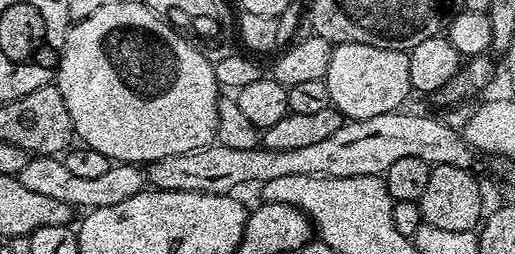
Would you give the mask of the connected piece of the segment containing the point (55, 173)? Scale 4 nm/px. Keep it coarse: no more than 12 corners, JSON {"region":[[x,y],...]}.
{"region":[[29,158],[26,189],[74,209],[118,205],[145,190],[145,168],[116,163],[86,181],[63,158]]}

